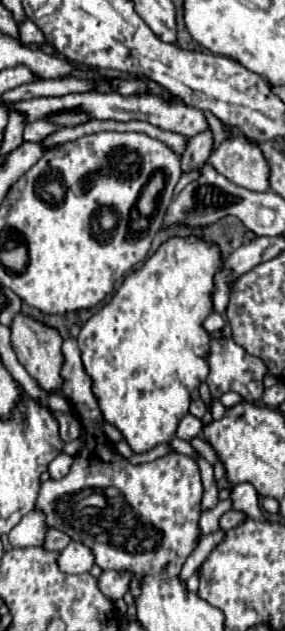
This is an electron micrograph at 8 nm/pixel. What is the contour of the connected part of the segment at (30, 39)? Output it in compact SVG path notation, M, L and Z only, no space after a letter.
M24 19L20 25L20 39L26 45L36 45L36 43L44 43L44 33L40 31L40 27L32 21L32 19Z

